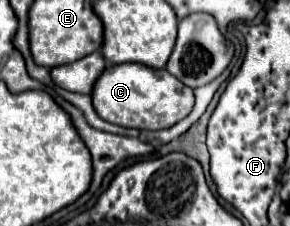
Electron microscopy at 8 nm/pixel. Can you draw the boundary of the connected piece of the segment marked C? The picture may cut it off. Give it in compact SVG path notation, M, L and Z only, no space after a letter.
M122 63L108 67L94 85L92 101L96 113L114 125L160 131L176 125L190 115L194 107L194 89L186 87L166 69L152 69L140 63Z

